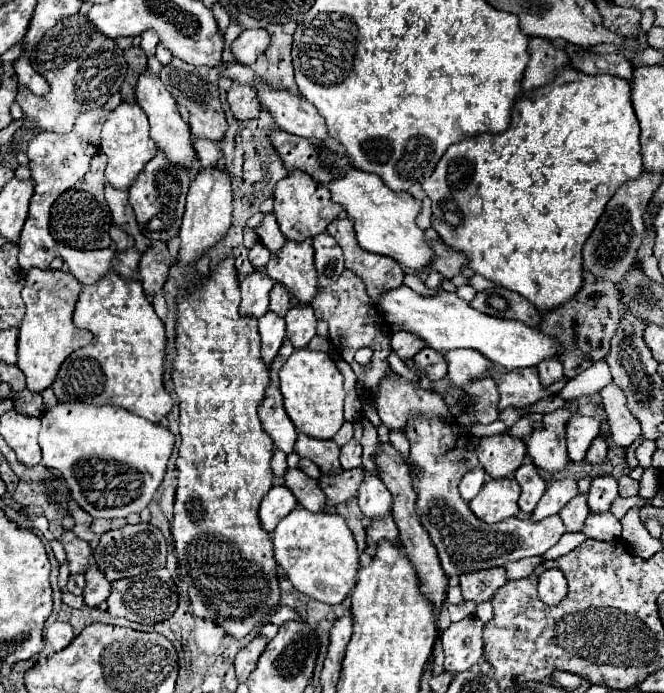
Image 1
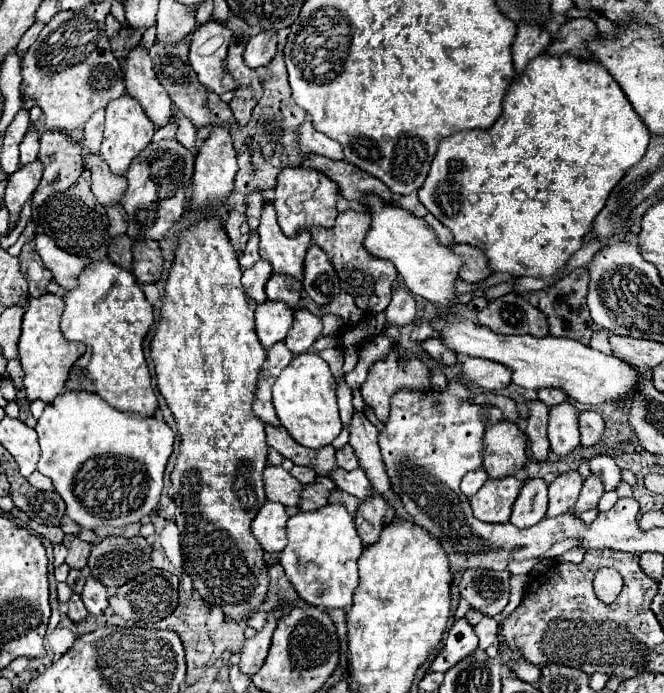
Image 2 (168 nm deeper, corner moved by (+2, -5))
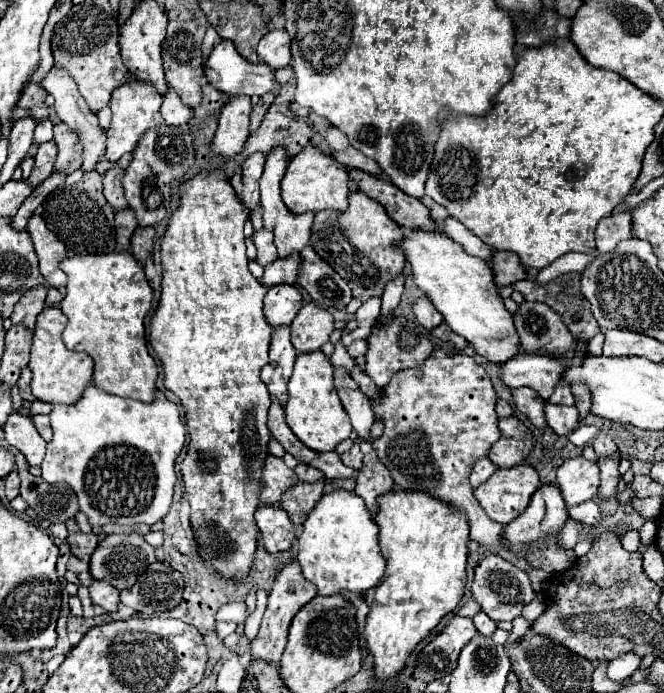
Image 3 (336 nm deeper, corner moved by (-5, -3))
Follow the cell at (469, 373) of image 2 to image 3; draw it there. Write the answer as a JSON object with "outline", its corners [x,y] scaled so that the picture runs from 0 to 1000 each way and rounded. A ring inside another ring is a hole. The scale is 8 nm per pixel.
{"outline":[[[786,508],[753,528],[753,534],[753,545],[765,560],[795,557],[819,577],[825,577],[834,560],[846,551],[846,522],[834,514]]]}

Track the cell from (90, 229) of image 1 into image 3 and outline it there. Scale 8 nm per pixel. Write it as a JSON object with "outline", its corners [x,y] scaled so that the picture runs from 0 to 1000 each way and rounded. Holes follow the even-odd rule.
{"outline":[[[145,245],[130,248],[114,268],[81,274],[60,297],[60,312],[108,367],[157,367],[175,361],[172,306],[154,280],[154,254]]]}

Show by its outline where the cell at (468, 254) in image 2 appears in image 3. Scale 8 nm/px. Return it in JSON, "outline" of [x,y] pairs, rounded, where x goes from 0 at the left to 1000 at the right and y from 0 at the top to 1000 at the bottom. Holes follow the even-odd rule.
{"outline":[[[744,364],[741,372],[741,390],[744,390],[744,404],[750,413],[765,413],[780,404],[792,404],[792,387],[780,378],[777,367],[768,364]]]}

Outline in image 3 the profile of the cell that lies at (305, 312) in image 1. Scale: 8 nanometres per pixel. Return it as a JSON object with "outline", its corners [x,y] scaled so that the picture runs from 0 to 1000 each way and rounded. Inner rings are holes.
{"outline":[[[458,439],[437,470],[440,470],[440,499],[449,508],[473,508],[494,494],[503,476],[503,459],[488,444]]]}

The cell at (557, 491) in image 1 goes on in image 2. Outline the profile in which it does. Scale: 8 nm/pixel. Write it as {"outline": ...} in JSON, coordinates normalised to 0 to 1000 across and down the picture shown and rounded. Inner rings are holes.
{"outline":[[[857,678],[845,684],[836,696],[827,698],[827,733],[824,733],[824,747],[851,742],[860,736],[866,727],[872,710],[875,710],[878,693],[869,678]]]}

